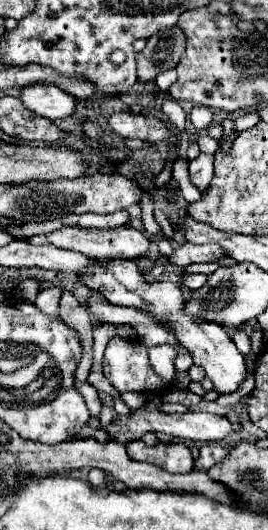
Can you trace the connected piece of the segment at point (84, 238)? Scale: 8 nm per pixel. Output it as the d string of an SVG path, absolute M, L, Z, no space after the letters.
M121 226L115 230L91 230L91 228L63 228L63 230L55 230L51 234L45 236L33 236L29 238L31 244L51 244L57 248L65 248L65 250L75 250L81 252L85 256L91 258L113 258L113 260L127 260L127 258L139 258L145 256L151 240L145 232L129 228L129 226Z

